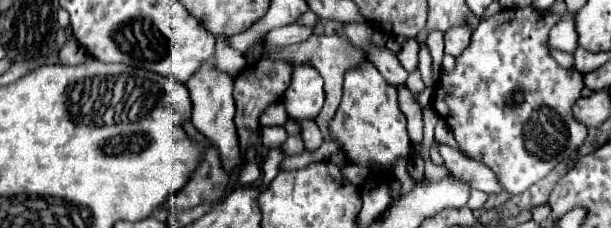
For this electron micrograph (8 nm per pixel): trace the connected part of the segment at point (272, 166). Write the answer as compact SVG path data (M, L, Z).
M275 148L275 150L269 150L267 154L267 160L263 162L263 176L259 180L259 190L263 190L279 172L279 162L285 158L285 152L281 148Z

